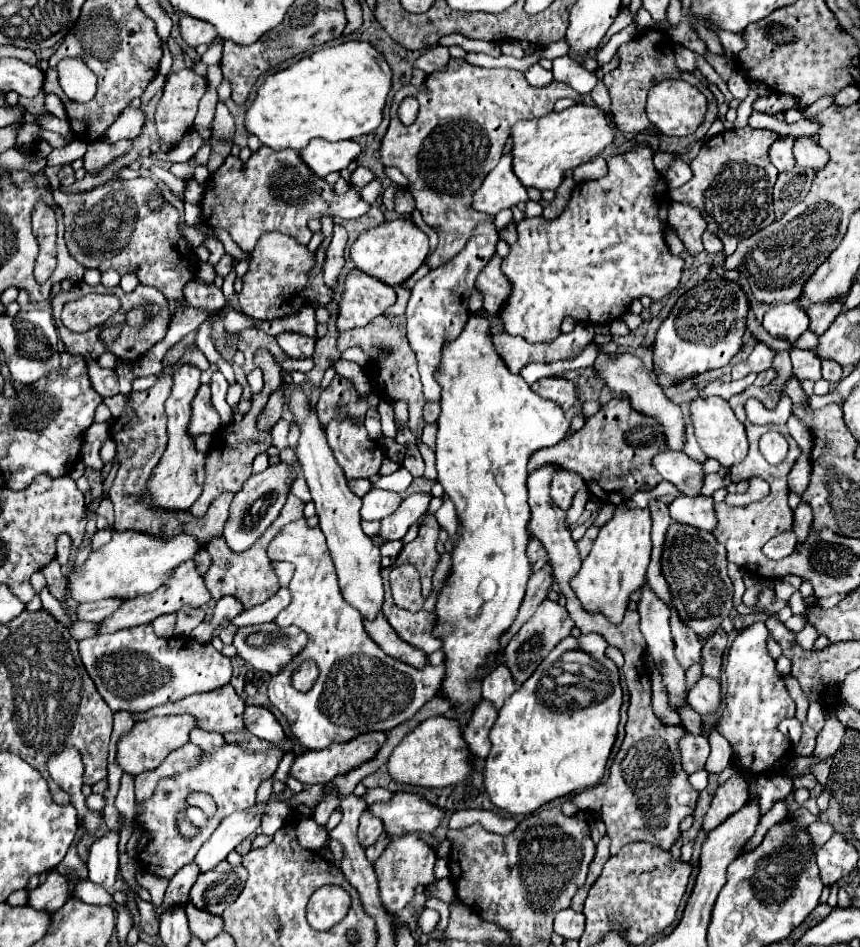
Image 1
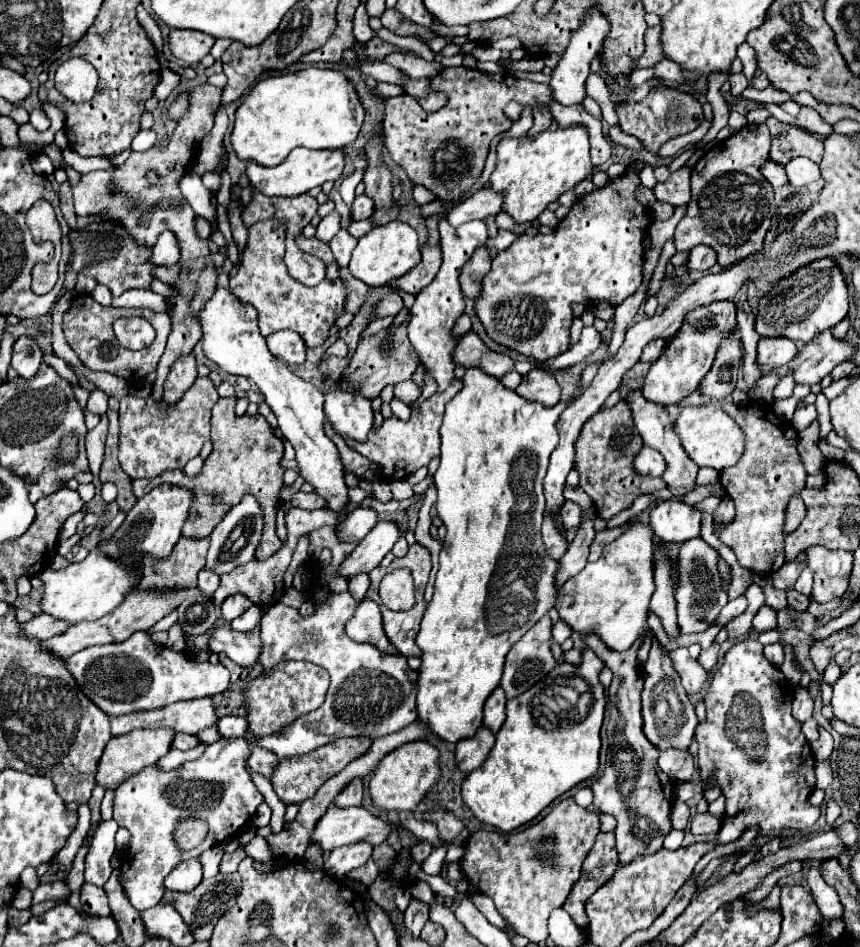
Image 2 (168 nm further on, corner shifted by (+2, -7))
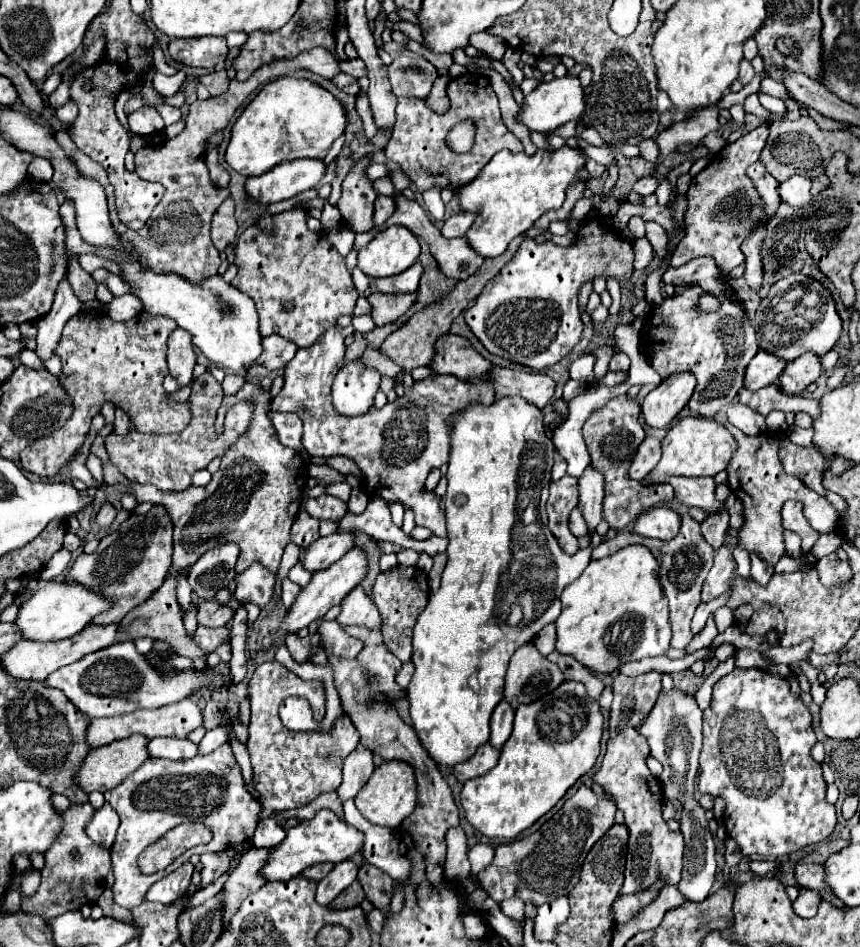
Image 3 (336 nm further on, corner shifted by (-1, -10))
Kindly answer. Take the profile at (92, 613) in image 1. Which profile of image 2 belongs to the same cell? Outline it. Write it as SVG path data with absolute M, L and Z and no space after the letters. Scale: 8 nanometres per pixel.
M36 614L30 622L20 624L20 632L30 640L46 640L56 634L62 634L66 628L68 628L66 622L54 620L52 616L46 616L46 614Z

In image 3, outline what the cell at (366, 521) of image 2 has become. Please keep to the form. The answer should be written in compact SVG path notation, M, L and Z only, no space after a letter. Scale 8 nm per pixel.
M335 531L327 537L319 537L303 553L303 565L311 573L321 571L339 561L355 545L355 531Z

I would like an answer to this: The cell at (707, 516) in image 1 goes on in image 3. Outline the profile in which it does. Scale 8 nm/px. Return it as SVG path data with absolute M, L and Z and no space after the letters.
M667 505L653 507L637 519L633 531L639 535L645 535L645 537L657 537L657 539L669 541L681 531L679 513Z

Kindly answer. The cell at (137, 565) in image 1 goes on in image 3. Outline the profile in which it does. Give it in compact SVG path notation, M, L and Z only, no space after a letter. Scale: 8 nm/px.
M49 581L37 593L31 595L29 601L21 605L17 625L23 631L25 639L31 641L59 641L79 633L85 625L89 625L99 613L111 609L111 601L99 591L83 587L81 583L67 583L63 581Z

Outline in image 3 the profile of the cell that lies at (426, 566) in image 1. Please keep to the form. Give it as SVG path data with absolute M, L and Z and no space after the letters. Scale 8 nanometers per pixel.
M397 565L389 571L381 571L375 579L373 587L373 603L381 611L383 617L383 641L387 649L399 657L403 663L411 661L413 655L413 625L419 617L419 613L427 607L429 601L429 581L427 575L419 567L405 567Z

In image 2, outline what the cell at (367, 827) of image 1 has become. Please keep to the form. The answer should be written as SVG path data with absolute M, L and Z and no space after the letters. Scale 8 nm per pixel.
M358 842L352 846L336 848L324 858L324 870L334 878L334 880L344 880L348 872L354 868L362 866L368 862L372 854L372 846L366 842Z

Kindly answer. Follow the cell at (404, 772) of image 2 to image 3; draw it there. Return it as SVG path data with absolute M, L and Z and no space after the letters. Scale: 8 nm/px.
M383 761L375 767L367 785L355 797L359 813L373 825L383 825L389 829L399 829L401 823L415 811L417 805L417 779L415 769L407 761Z

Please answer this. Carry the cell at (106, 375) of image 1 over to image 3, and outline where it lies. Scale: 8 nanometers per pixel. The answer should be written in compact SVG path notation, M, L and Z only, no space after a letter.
M115 409L115 433L123 435L129 429L129 417L123 413L123 409Z

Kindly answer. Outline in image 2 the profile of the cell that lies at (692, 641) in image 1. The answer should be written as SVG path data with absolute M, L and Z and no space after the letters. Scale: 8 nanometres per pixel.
M662 548L654 550L654 560L656 560L656 570L654 570L656 592L652 596L650 608L654 614L658 614L662 618L666 632L676 638L676 636L680 636L680 630L676 624L676 600L674 600L674 590L672 590L672 582L670 582L670 562L664 556Z

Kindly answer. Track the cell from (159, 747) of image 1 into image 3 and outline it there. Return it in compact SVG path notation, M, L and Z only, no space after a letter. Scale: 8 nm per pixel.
M131 735L127 739L119 739L115 743L91 749L91 755L87 755L85 763L83 763L83 771L79 771L77 783L83 787L83 791L91 793L91 791L101 791L105 793L107 789L115 789L123 779L127 779L127 775L135 773L147 759L149 759L149 751L147 751L149 739L143 735Z

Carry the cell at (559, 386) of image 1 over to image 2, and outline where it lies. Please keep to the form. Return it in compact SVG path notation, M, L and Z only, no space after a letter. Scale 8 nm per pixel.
M536 368L522 376L522 382L516 388L516 392L526 400L542 402L544 406L554 406L560 400L560 386L554 380L554 376L550 372Z

